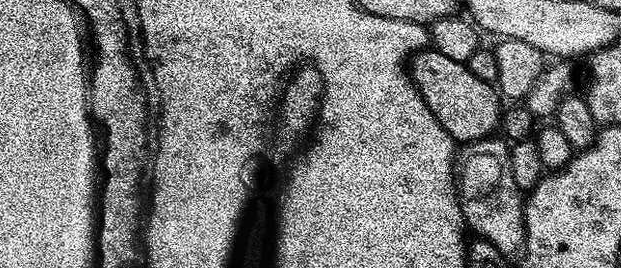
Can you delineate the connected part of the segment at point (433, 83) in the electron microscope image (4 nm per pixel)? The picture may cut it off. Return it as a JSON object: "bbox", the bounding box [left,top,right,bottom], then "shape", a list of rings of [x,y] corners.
{"bbox":[410,46,502,142],"shape":[[[429,46],[417,52],[410,61],[412,84],[422,94],[430,114],[457,142],[482,140],[491,137],[499,129],[502,100],[497,89],[489,81],[470,74],[467,63],[456,62]]]}

